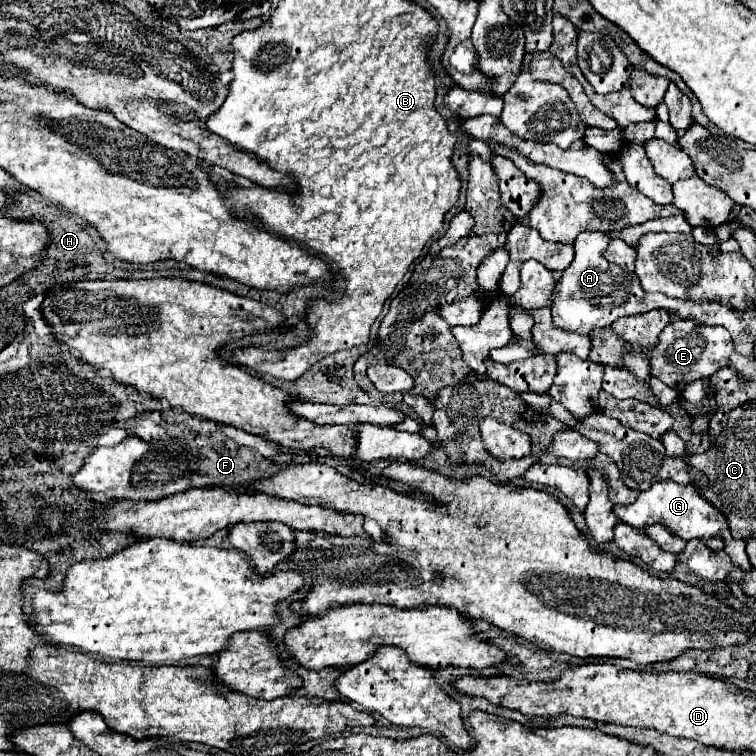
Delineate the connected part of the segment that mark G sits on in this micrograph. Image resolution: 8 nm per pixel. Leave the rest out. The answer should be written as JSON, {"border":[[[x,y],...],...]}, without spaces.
{"border":[[[663,480],[653,484],[647,492],[639,492],[637,500],[629,506],[613,506],[613,514],[629,524],[629,526],[645,526],[645,524],[653,524],[653,522],[661,522],[667,528],[671,528],[677,536],[681,536],[683,540],[691,540],[691,538],[713,538],[713,536],[721,536],[725,540],[725,552],[731,556],[733,564],[739,566],[743,572],[751,572],[753,566],[749,562],[747,556],[747,544],[745,540],[735,540],[729,532],[729,524],[723,512],[719,512],[711,502],[707,502],[697,488],[693,488],[693,484],[677,484],[673,480]]]}

